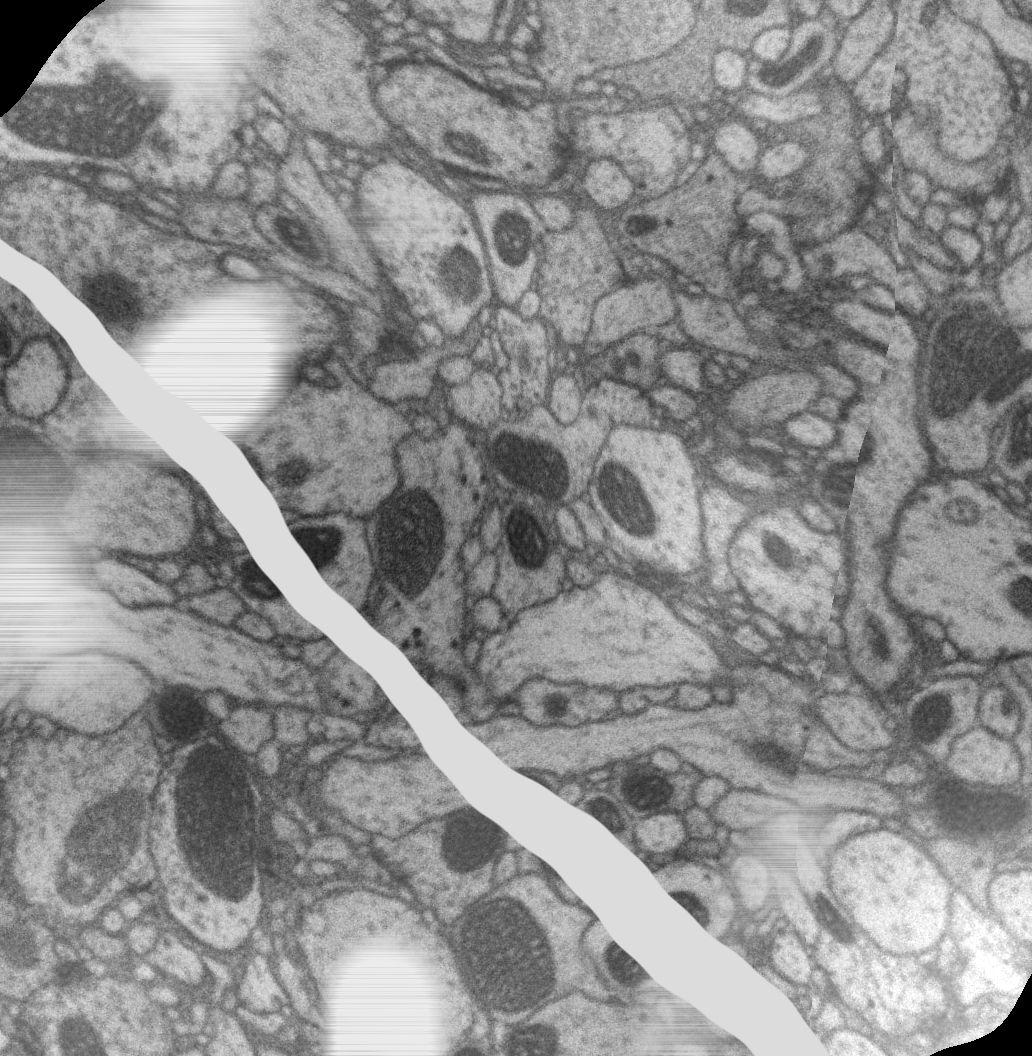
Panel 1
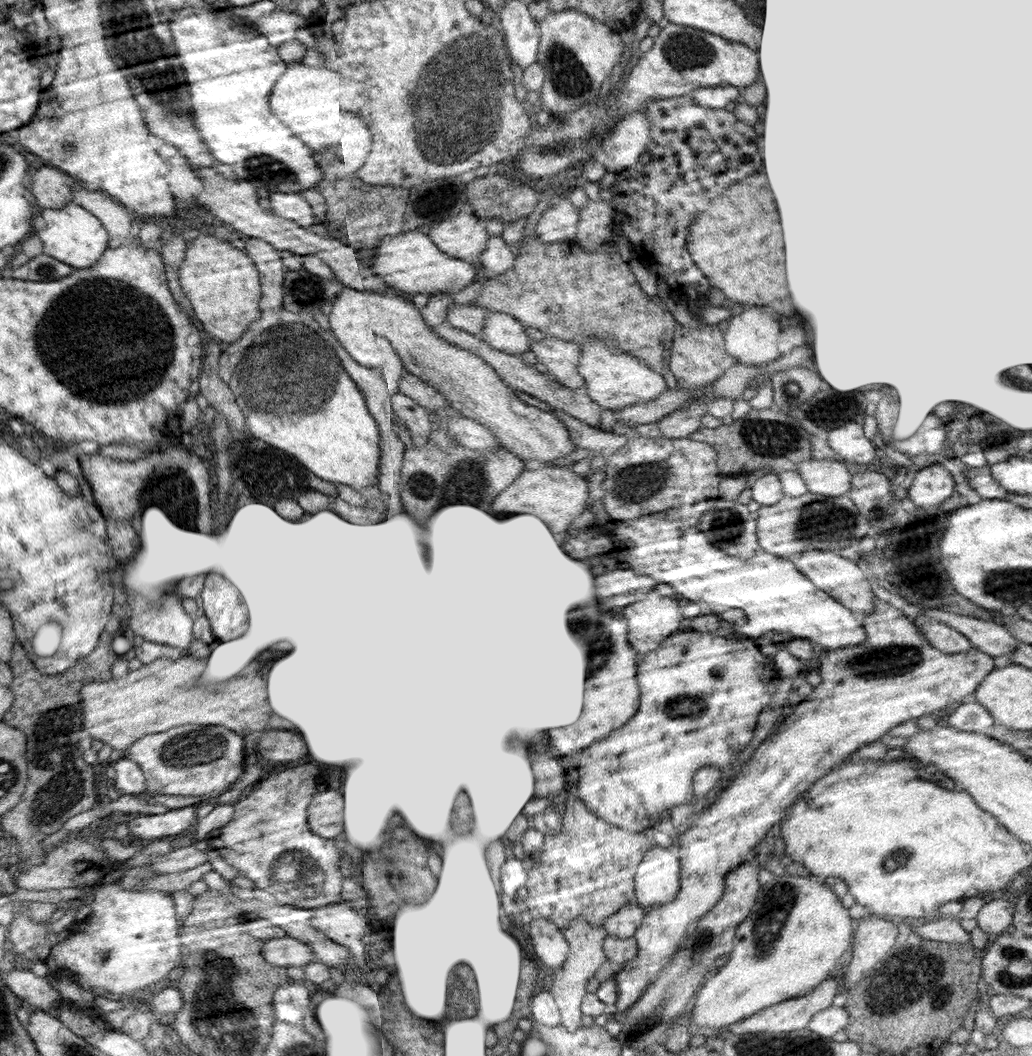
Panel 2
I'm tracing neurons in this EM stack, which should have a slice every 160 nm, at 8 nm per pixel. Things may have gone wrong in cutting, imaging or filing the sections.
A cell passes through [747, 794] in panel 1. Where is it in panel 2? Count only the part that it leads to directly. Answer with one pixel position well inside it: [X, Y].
[826, 478]

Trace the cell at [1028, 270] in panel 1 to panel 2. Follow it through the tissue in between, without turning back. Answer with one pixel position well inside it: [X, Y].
[788, 943]

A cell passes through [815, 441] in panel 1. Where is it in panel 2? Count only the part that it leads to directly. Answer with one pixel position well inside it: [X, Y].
[655, 880]

